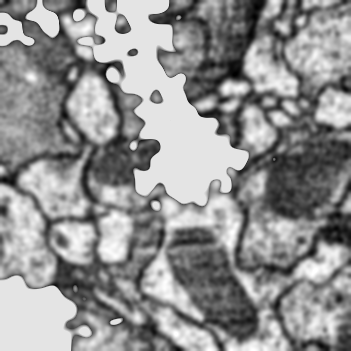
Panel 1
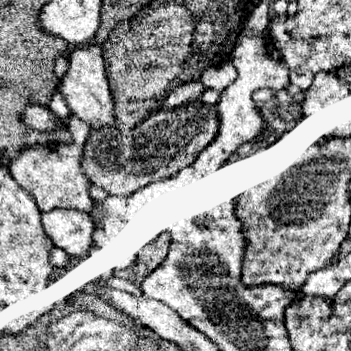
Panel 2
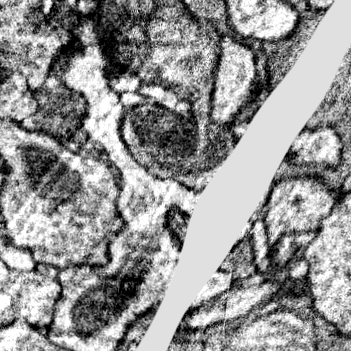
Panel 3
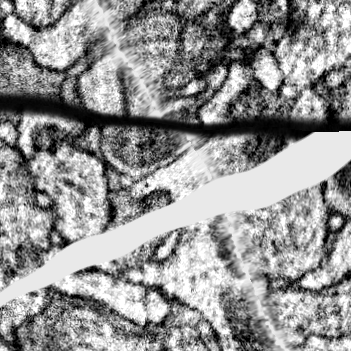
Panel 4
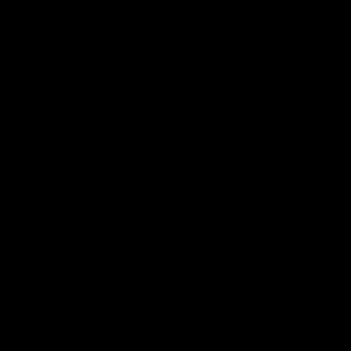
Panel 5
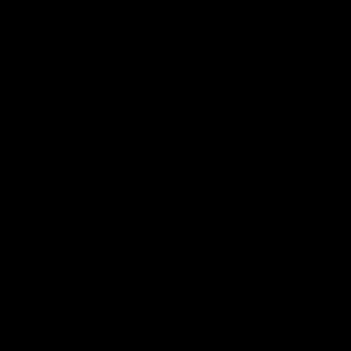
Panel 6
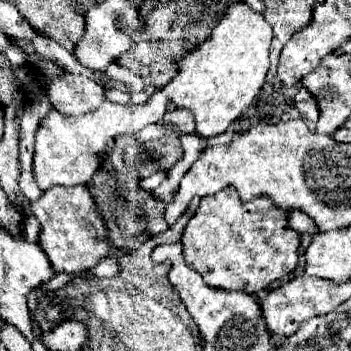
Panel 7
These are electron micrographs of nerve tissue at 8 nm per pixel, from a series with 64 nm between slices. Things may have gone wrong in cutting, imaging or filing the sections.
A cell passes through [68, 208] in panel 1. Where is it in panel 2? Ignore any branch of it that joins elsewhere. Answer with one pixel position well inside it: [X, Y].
[54, 175]

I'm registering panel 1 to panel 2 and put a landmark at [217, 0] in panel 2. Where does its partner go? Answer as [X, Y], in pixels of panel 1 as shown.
[224, 11]

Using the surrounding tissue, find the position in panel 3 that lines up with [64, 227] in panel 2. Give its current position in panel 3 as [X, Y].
[291, 245]

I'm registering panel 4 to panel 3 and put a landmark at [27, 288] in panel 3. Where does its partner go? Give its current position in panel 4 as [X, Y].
[308, 307]

